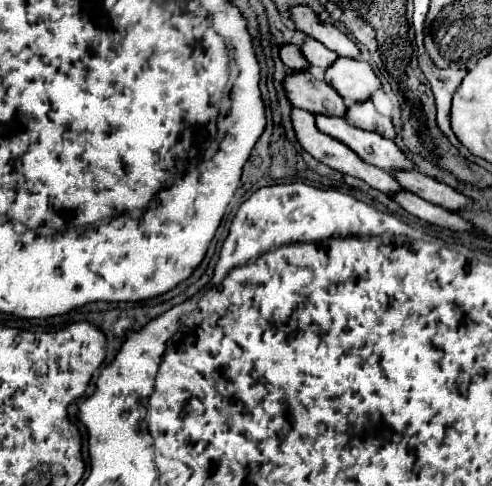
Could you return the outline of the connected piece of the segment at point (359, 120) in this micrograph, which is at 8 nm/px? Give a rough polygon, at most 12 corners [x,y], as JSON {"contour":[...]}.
{"contour":[[368,100],[346,108],[346,118],[362,128],[394,138],[388,116]]}

